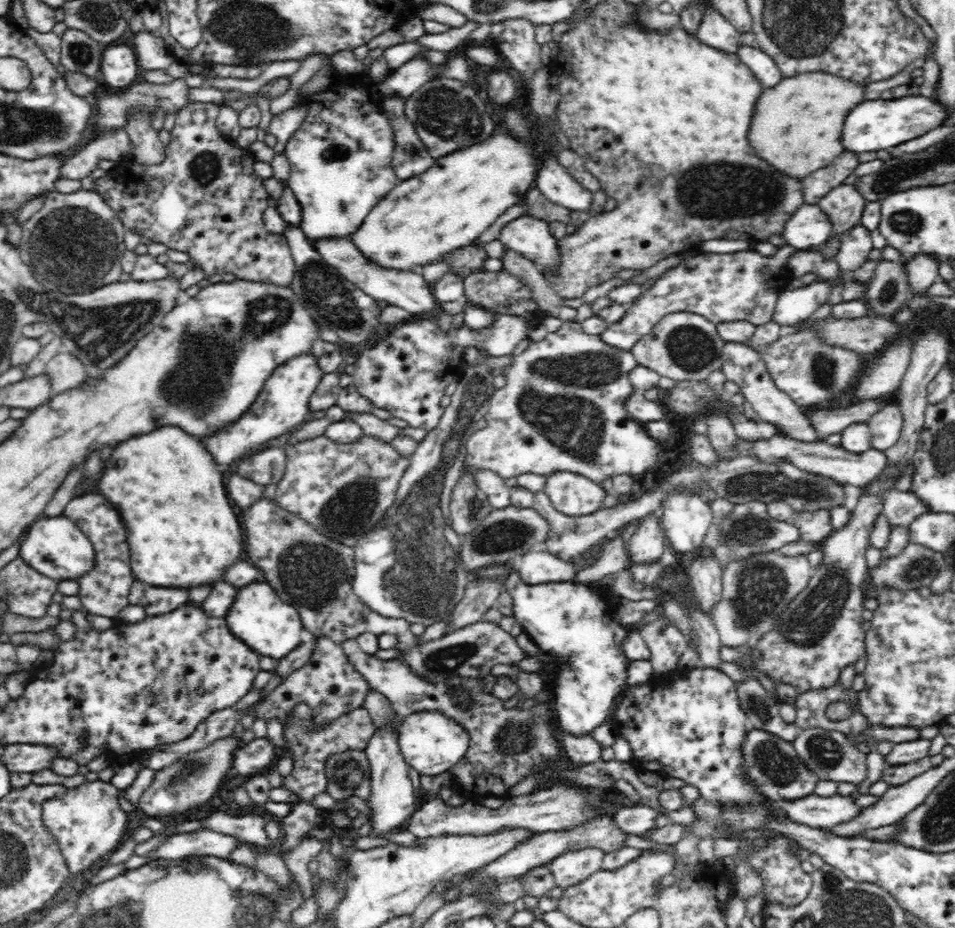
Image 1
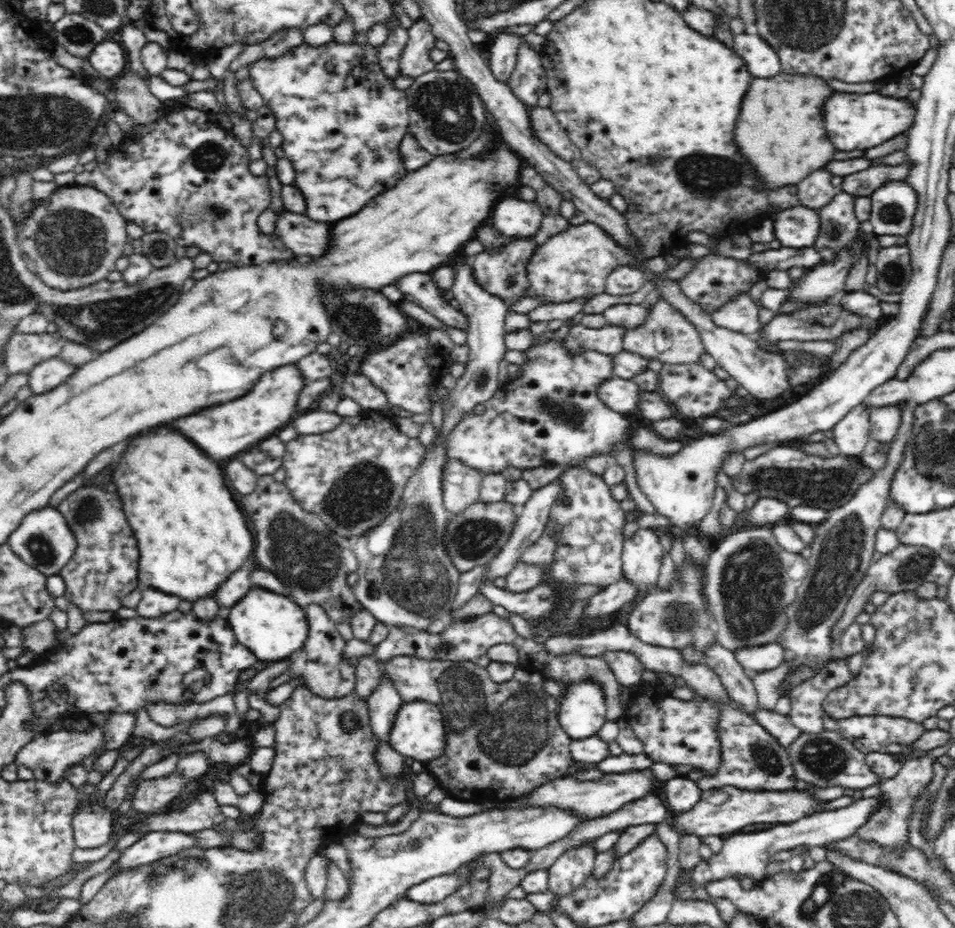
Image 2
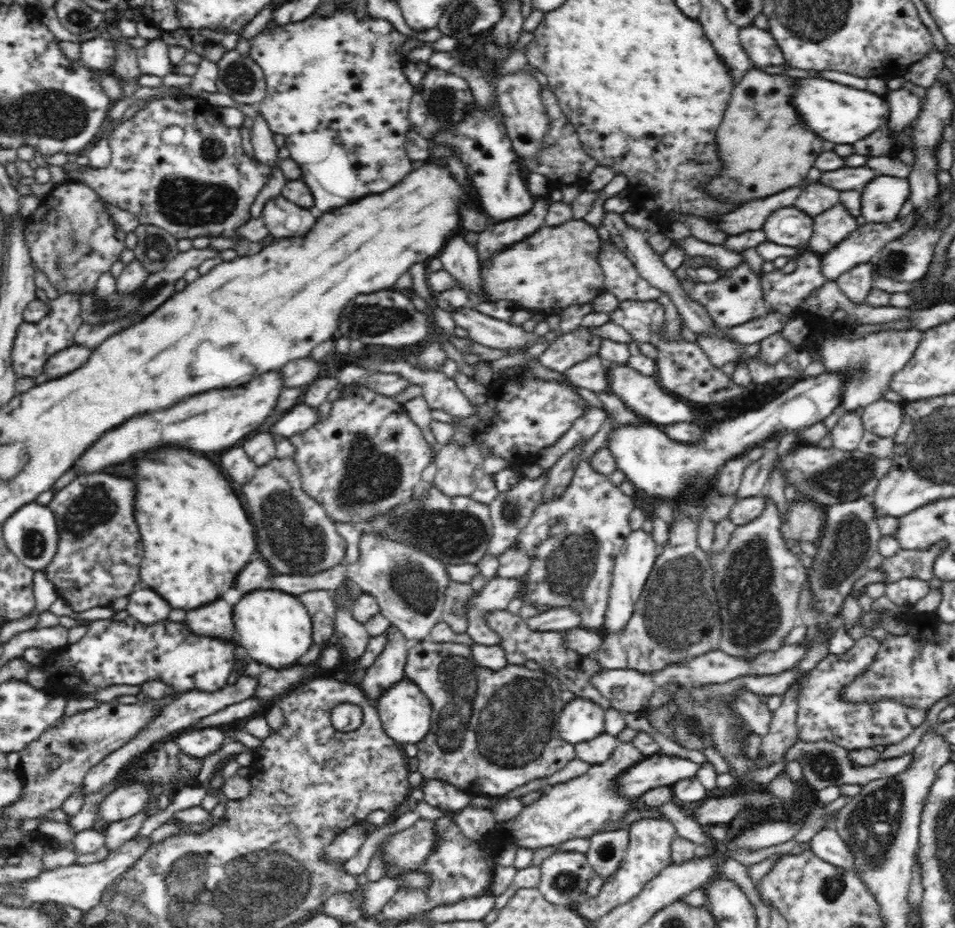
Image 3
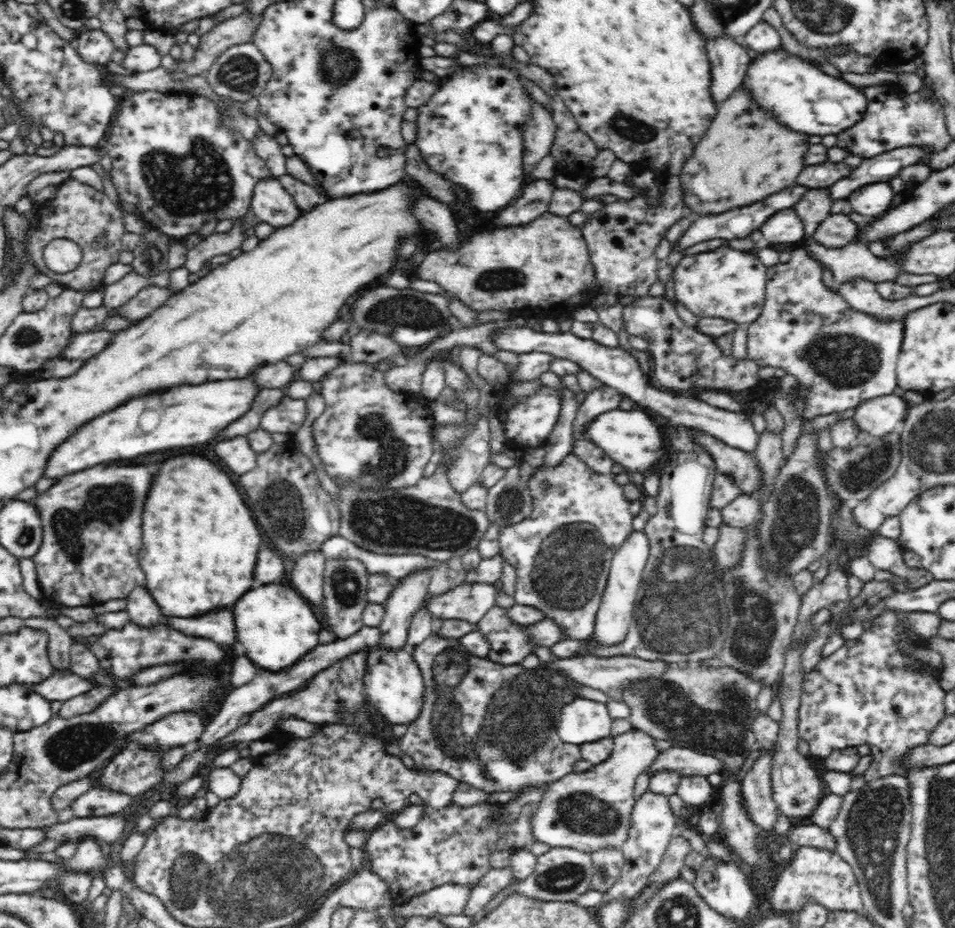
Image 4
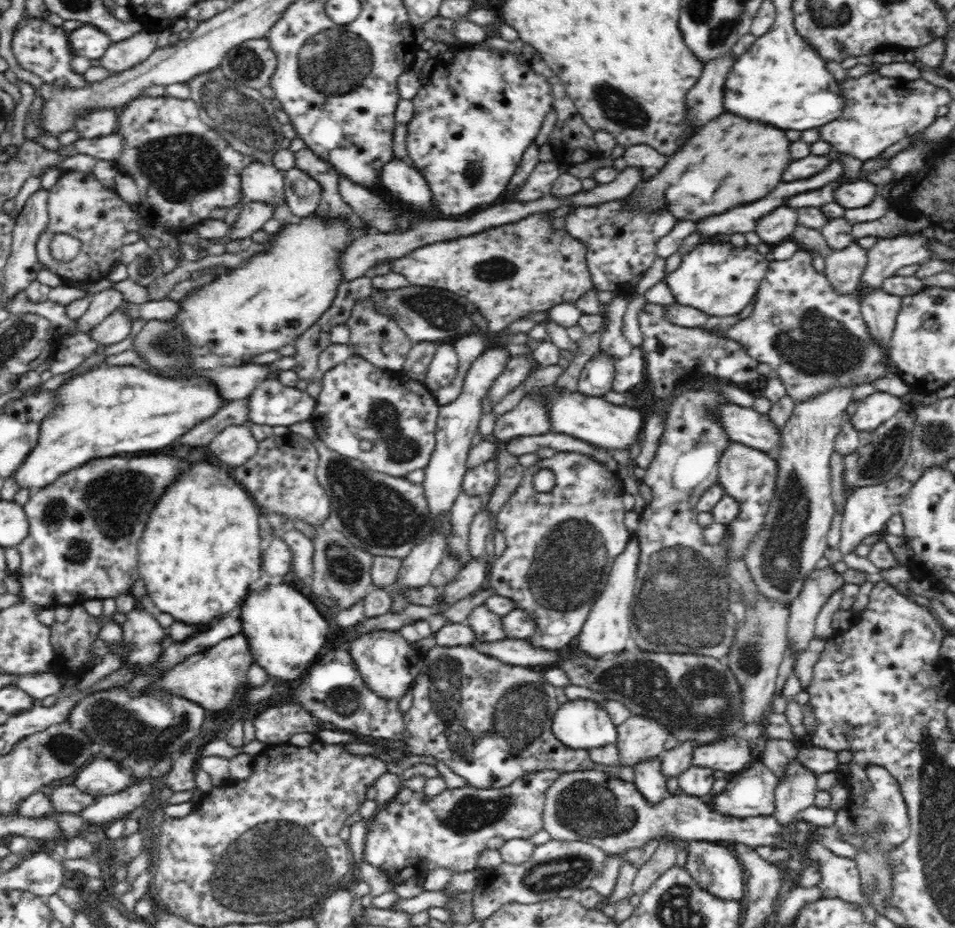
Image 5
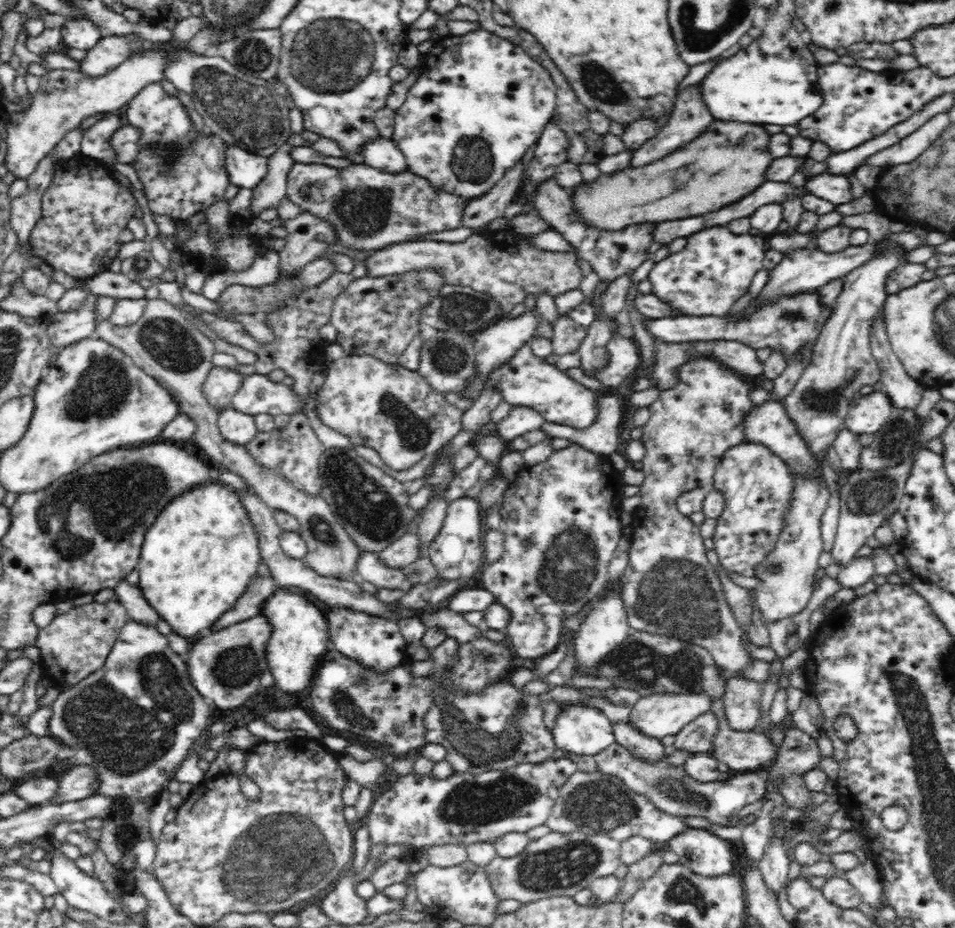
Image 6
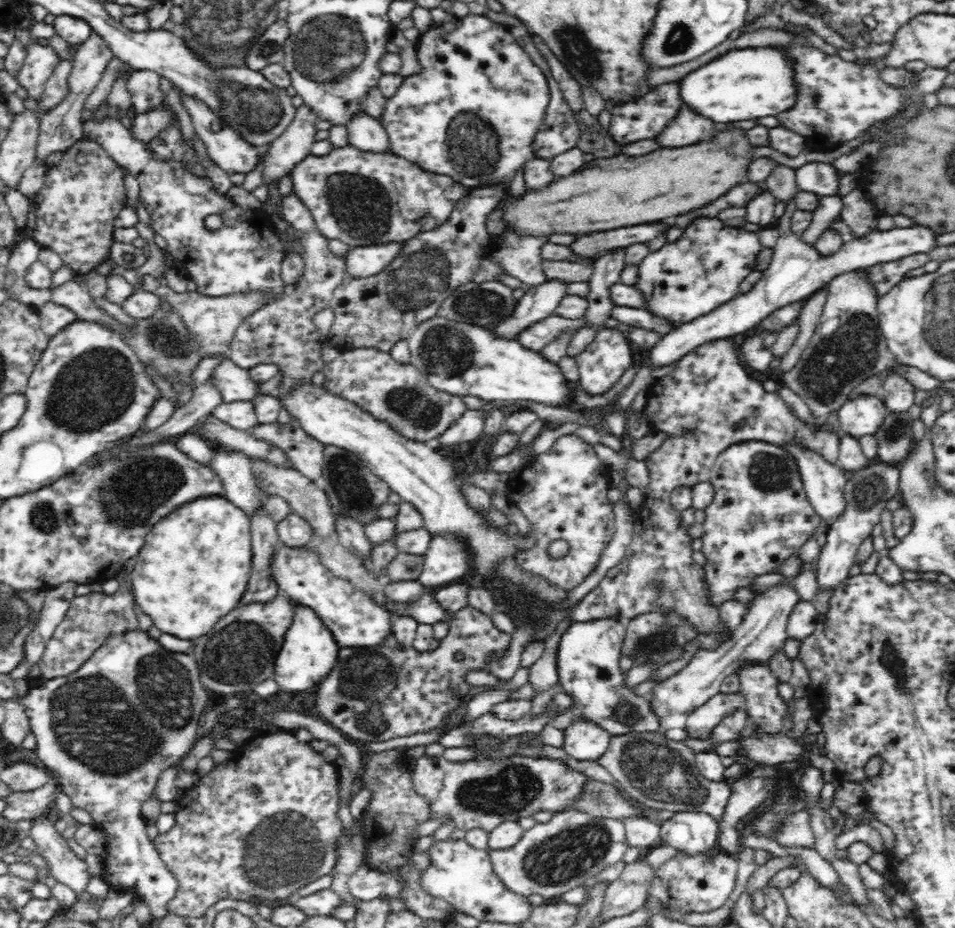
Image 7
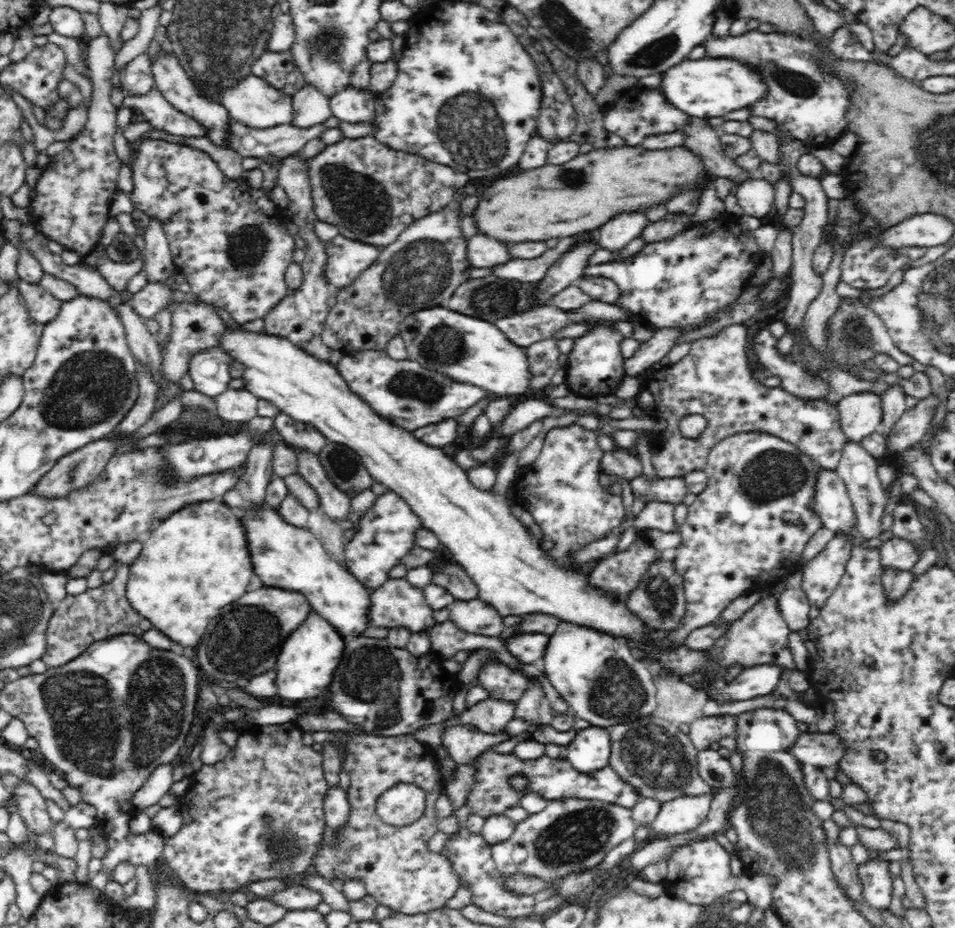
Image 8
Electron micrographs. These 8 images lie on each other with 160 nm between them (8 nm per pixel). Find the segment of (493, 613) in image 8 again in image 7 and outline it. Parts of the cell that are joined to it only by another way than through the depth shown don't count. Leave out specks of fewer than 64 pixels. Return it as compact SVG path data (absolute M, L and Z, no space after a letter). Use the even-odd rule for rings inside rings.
M468 605L452 614L449 631L435 650L420 652L413 647L397 648L382 643L378 646L346 646L338 654L334 674L330 674L330 678L318 686L316 708L328 724L358 743L386 742L392 738L428 732L434 726L443 726L448 711L462 710L462 700L473 688L466 682L466 673L470 670L486 670L486 662L492 658L492 654L504 656L510 642L512 635L494 627L490 614Z

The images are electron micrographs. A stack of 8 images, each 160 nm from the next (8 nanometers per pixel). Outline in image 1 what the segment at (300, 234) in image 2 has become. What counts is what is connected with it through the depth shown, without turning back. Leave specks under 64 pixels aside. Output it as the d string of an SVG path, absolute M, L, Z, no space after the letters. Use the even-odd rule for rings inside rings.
M348 237L326 238L326 240L316 240L311 244L329 265L340 271L341 276L363 290L368 296L376 300L384 300L388 305L399 306L406 312L413 314L414 317L418 314L430 314L436 310L438 303L433 295L433 287L425 282L420 274L382 268L374 270L374 266L370 266L370 260L363 258L362 253L359 252L358 248L355 248Z

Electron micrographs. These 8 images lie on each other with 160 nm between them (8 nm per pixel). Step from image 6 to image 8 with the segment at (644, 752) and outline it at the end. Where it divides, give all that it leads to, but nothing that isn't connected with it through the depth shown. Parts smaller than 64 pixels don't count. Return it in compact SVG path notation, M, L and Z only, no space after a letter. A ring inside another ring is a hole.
M560 622L554 634L549 636L546 652L543 655L544 674L556 688L575 718L587 720L592 727L606 729L612 724L624 724L640 720L656 710L656 687L653 673L645 662L638 659L629 649L622 637L610 636L608 633L590 629L587 625Z

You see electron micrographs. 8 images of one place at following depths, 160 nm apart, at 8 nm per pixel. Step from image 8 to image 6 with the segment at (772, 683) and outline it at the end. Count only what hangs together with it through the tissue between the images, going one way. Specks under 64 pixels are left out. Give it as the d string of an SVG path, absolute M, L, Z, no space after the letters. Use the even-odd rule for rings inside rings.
M709 711L692 722L688 722L684 728L675 734L675 741L671 749L683 750L690 755L708 752L713 745L714 737L718 732L716 715Z

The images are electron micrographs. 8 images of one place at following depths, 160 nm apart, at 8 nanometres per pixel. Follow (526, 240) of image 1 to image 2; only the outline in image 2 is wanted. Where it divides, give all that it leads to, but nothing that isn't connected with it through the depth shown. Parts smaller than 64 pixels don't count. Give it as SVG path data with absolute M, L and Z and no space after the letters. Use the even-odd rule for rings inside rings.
M508 194L496 204L492 222L494 228L500 230L506 238L514 238L515 235L529 237L540 230L543 216L541 206L536 201L524 202Z

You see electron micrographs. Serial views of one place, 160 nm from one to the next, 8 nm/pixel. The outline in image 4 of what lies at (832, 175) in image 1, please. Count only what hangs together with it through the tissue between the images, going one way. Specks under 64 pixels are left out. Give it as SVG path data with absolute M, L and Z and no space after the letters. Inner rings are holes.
M808 190L806 196L794 206L806 226L806 237L811 237L820 223L830 214L833 200L828 190Z

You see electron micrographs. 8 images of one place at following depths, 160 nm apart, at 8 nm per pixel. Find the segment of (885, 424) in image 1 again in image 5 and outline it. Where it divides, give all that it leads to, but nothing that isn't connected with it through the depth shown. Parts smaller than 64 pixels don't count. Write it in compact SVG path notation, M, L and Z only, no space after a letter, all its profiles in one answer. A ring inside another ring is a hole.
M876 391L858 401L858 406L854 407L854 412L851 414L850 422L860 434L867 434L890 420L898 410L909 406L904 398Z

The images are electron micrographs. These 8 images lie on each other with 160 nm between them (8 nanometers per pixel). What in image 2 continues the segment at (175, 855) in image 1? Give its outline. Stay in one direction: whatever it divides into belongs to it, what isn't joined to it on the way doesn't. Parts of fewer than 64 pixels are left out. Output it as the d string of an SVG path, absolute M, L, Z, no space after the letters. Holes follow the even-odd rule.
M152 831L144 835L139 841L122 850L114 864L119 863L119 870L113 875L138 866L152 865L160 858L166 858L184 847L200 847L194 835L181 832Z

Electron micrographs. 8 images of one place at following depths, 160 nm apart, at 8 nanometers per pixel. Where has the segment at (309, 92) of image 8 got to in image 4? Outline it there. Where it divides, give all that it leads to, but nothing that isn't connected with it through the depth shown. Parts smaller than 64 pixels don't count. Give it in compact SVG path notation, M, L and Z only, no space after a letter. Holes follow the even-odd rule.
M236 218L233 227L227 233L212 233L202 239L195 247L187 250L185 267L190 273L196 273L203 267L204 262L213 256L230 254L232 250L238 249L246 239L242 233L243 226L243 218Z

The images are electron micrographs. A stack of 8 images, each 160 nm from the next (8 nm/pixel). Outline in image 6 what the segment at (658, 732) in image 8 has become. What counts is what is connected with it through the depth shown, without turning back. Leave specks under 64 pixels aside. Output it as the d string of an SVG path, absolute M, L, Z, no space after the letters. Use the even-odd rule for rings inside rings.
M616 741L593 758L598 771L617 776L630 790L648 797L648 802L662 812L679 817L702 816L720 826L734 826L739 810L764 799L766 794L766 778L761 770L731 773L725 781L698 782L686 774L684 766L668 765L668 754L658 763L646 763L634 759L634 754Z

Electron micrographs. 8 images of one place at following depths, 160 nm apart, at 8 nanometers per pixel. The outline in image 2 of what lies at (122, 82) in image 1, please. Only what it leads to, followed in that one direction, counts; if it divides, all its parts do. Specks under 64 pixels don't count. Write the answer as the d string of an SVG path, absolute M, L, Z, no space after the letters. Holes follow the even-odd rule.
M114 36L105 42L95 44L88 54L88 61L100 77L109 82L114 82L128 69L125 50Z

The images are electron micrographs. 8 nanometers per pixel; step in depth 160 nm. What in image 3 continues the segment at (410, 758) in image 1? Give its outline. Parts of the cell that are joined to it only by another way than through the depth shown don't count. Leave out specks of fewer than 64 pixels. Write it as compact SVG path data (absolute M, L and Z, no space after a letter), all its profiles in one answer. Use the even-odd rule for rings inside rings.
M402 675L399 681L392 683L389 687L384 687L375 700L375 708L386 731L393 741L400 746L405 744L418 744L430 732L430 714L432 714L432 703L422 692L420 686L412 679Z

